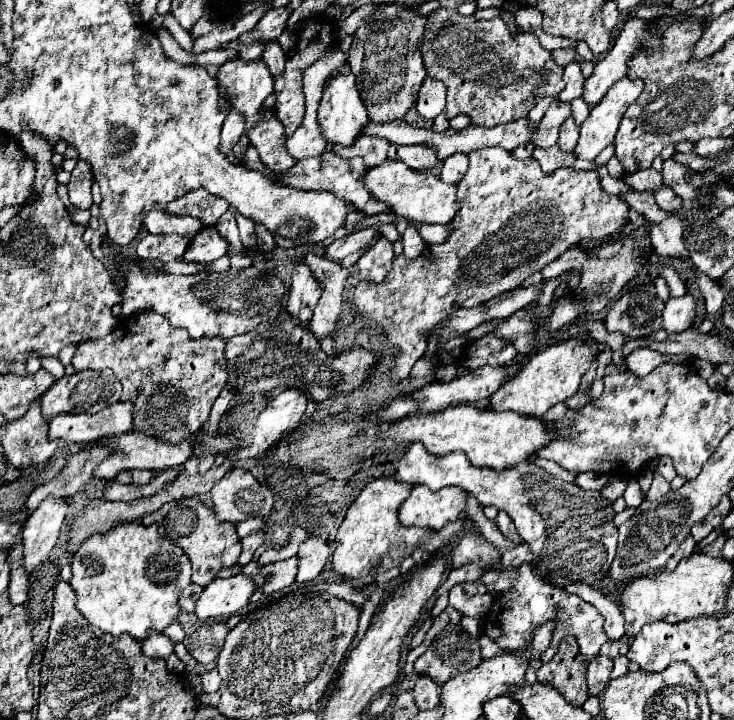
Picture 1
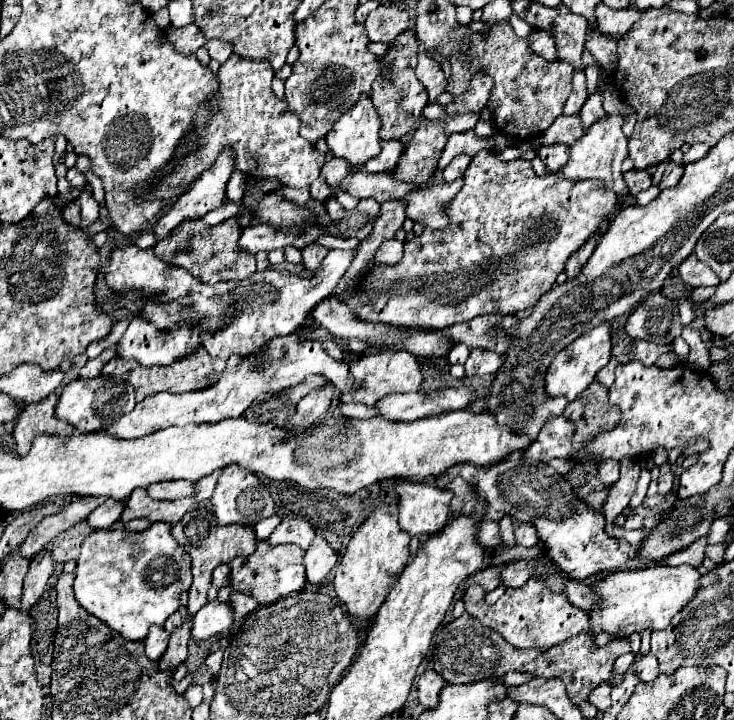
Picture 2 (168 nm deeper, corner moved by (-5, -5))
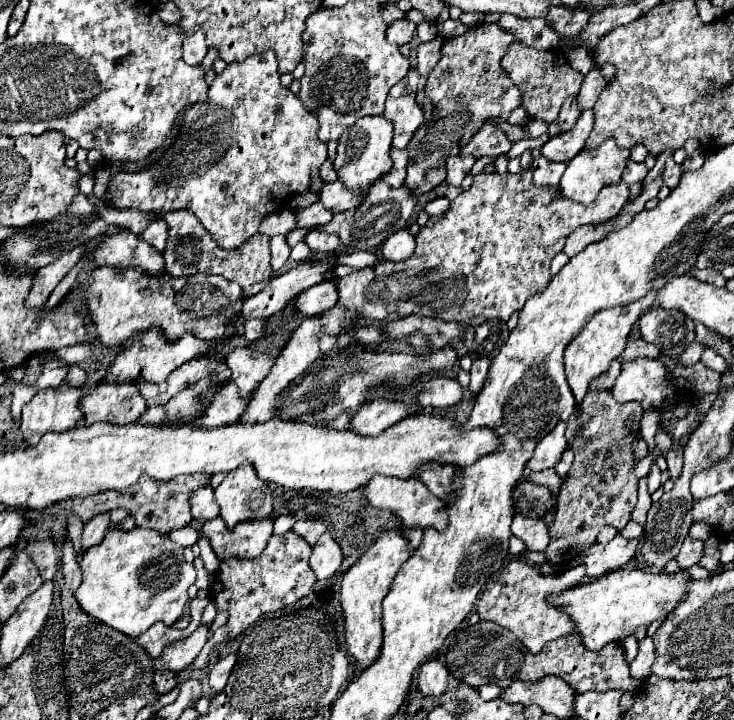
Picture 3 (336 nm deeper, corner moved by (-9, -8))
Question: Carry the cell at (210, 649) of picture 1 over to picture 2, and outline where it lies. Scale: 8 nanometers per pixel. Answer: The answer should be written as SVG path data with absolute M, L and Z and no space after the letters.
M215 651L215 653L211 653L209 657L207 657L207 671L215 677L217 673L219 673L219 669L221 669L221 659L223 659L223 653L221 651Z

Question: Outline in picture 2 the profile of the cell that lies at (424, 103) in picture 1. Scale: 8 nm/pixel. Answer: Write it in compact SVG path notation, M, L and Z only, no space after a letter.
M419 41L419 63L417 63L417 79L425 85L427 93L429 93L429 101L435 103L437 95L441 95L445 91L445 75L441 71L441 65L437 61L433 61L427 55L427 47Z

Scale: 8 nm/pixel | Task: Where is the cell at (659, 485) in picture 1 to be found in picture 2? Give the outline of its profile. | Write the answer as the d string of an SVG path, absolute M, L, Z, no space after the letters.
M667 461L661 465L661 473L659 473L659 493L669 493L673 489L673 481L675 481L675 475Z

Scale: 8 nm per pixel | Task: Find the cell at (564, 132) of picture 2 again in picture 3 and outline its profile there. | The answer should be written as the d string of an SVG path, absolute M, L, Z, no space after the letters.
M569 98L563 104L563 108L561 108L559 116L555 118L555 122L549 124L549 136L557 136L559 132L569 132L575 126L579 114L581 114L581 110L577 108L577 100L575 98Z

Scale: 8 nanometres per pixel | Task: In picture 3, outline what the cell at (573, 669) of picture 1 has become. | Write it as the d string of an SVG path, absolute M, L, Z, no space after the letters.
M477 622L475 626L455 630L445 644L447 644L447 650L443 658L445 658L447 670L451 672L453 678L473 688L479 688L483 684L499 684L501 688L507 688L515 680L537 682L549 674L563 678L577 694L583 694L589 690L635 692L641 686L641 680L635 680L629 674L629 666L625 664L621 644L607 644L599 652L591 652L589 648L585 648L581 636L577 634L547 642L539 654L531 654L519 642L519 638L515 638L515 634L511 634L509 630L493 622Z

